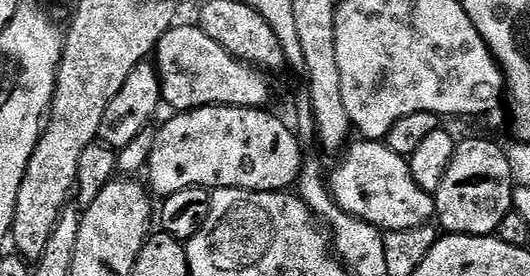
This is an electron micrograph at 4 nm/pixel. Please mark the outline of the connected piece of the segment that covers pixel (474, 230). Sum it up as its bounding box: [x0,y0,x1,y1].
[434,140,513,237]

